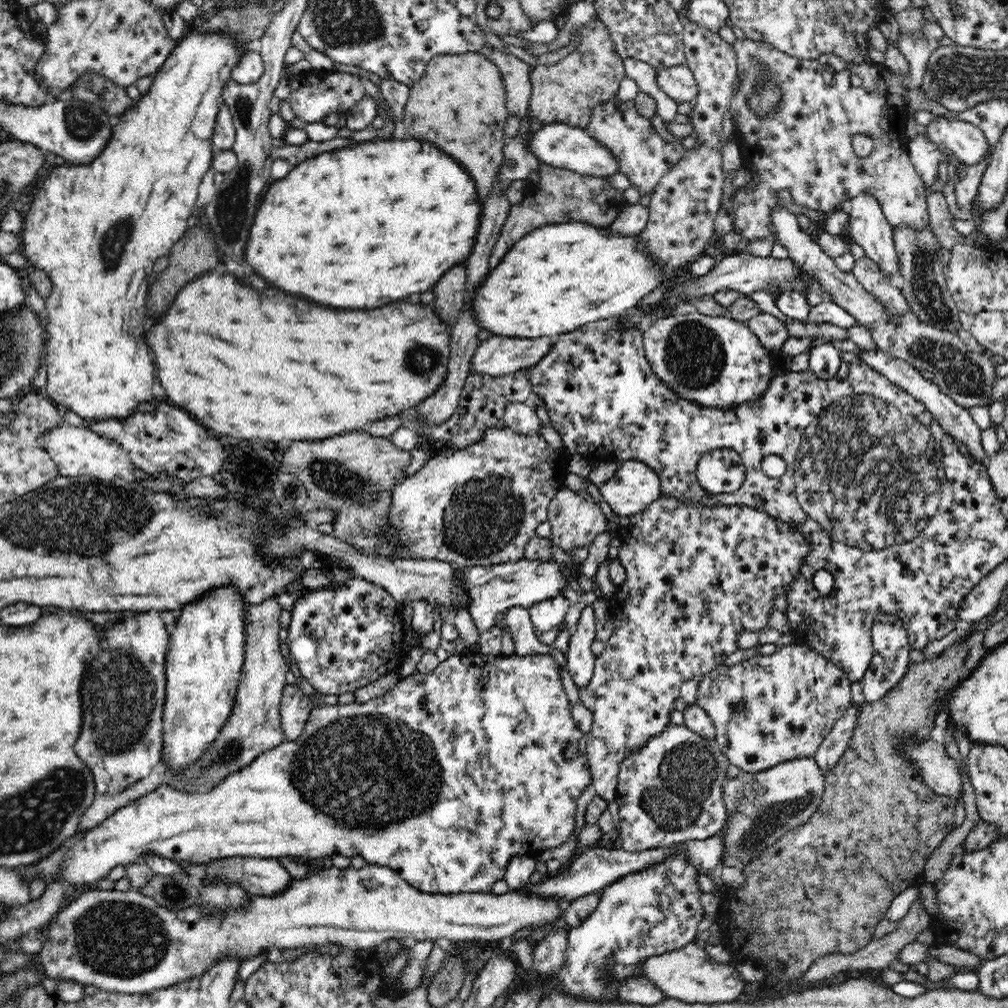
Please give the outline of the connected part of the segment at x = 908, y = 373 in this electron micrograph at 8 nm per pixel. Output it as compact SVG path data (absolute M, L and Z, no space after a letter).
M876 348L875 351L861 349L860 354L856 354L862 361L868 363L870 367L874 367L876 371L884 374L886 378L894 383L896 386L903 388L906 394L911 394L915 400L918 400L931 415L938 421L938 424L942 427L942 430L950 436L953 441L958 440L962 444L968 446L968 455L973 458L976 462L986 462L988 458L982 447L981 432L982 430L976 422L972 419L969 410L959 406L952 397L948 396L942 389L935 383L930 381L918 373L918 369L914 368L911 364L904 360L900 360L891 354L882 352Z

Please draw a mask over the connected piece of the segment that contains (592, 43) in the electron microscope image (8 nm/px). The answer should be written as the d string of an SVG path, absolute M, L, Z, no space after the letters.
M594 18L579 31L580 41L575 50L554 66L537 66L530 73L532 96L525 118L542 124L560 122L586 130L591 108L598 103L614 99L618 86L625 76L625 67L614 49L608 27Z

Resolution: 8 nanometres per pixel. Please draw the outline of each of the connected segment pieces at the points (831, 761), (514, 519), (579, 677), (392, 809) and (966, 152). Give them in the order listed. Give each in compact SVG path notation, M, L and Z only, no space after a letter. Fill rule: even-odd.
M855 703L850 704L850 708L834 723L832 730L824 737L818 751L813 755L823 774L832 770L848 750L857 725L858 710L859 707Z
M507 426L502 428L488 428L482 436L480 442L474 442L466 448L452 448L447 445L440 445L434 451L431 457L425 462L424 466L411 477L406 477L401 483L396 484L391 492L391 501L388 514L386 515L387 524L391 531L389 538L396 540L398 545L404 545L411 556L416 559L431 558L444 562L449 562L460 569L468 570L476 566L490 566L508 561L517 561L525 556L526 542L535 535L538 524L546 522L547 512L549 511L550 501L553 500L554 494L565 484L565 476L569 472L566 469L570 452L564 447L555 449L540 436L540 434L518 434Z
M592 605L583 608L580 612L576 631L570 636L568 651L565 654L568 672L579 689L584 688L590 682L594 672L597 656L590 649L596 634L596 622L594 620L596 618Z
M482 652L449 655L428 674L415 672L401 678L400 682L386 694L360 703L358 701L344 705L322 705L312 708L302 734L296 740L282 742L273 750L262 752L254 762L242 768L236 774L230 774L216 788L206 793L185 793L171 788L167 784L142 795L128 806L116 810L110 818L94 828L78 831L76 836L68 838L62 848L44 860L32 864L26 872L22 870L24 880L44 878L44 882L52 882L60 876L62 884L84 886L94 884L106 878L106 874L116 866L130 866L143 863L144 856L157 854L162 858L176 861L206 864L218 858L229 857L259 857L282 858L289 856L298 861L312 863L322 858L340 856L362 856L366 862L387 866L398 873L408 885L428 894L458 894L458 893L492 893L498 880L505 878L505 868L510 860L518 854L536 857L543 850L552 850L564 844L576 830L576 800L592 783L592 772L586 751L586 734L580 731L572 717L571 705L564 693L560 681L560 668L550 655L534 654L518 656L493 655ZM570 742L578 746L578 756L574 760L565 760L563 751Z
M936 117L925 127L925 135L930 142L940 145L945 151L954 153L965 165L979 163L982 158L986 159L992 154L989 152L989 144L983 130L970 122Z

